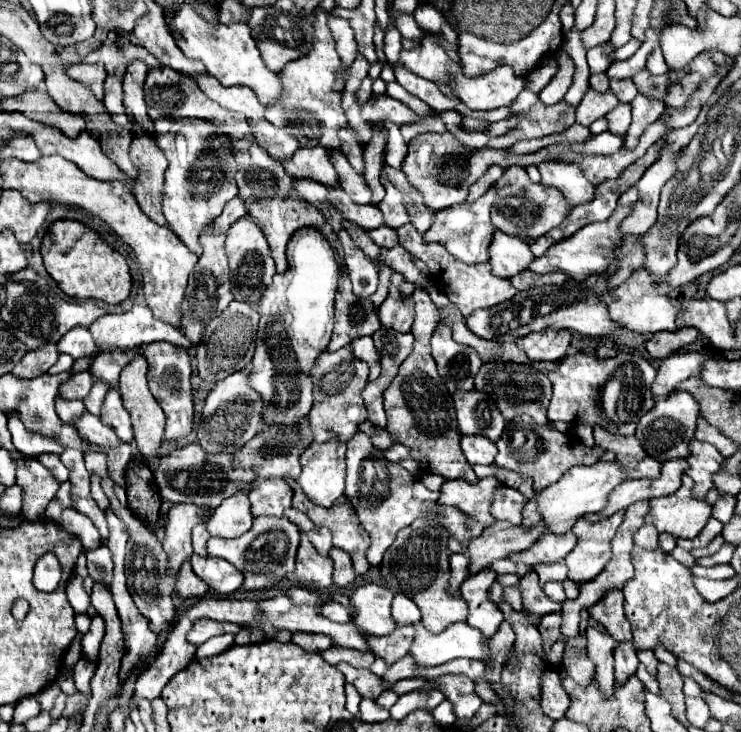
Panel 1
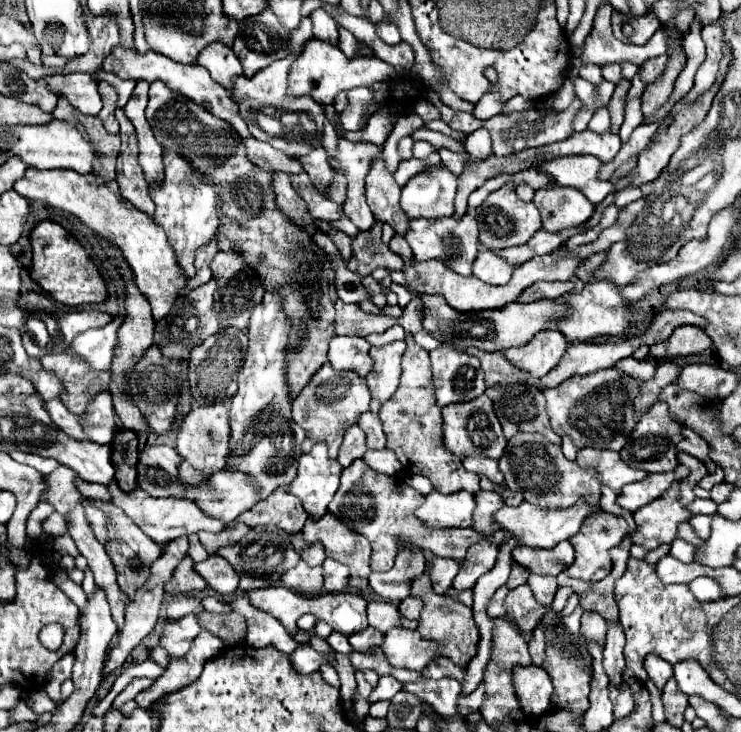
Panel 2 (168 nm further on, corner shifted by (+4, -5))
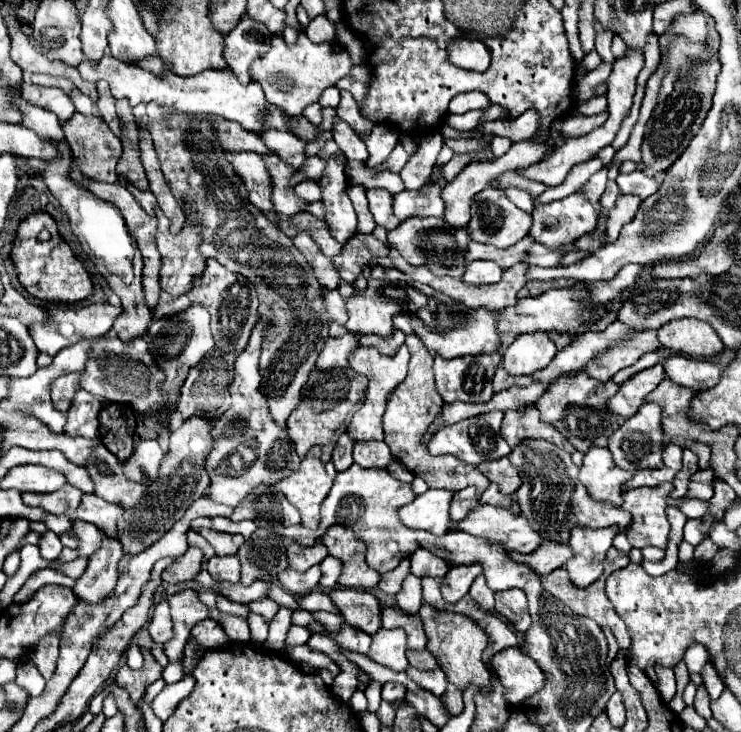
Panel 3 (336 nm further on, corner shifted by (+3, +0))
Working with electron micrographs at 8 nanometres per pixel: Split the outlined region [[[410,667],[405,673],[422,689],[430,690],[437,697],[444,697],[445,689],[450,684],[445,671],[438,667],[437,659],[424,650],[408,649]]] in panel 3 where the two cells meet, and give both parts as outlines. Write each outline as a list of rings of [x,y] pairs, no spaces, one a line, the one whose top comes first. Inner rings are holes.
[[[408,649],[408,662],[410,667],[415,667],[423,671],[435,670],[438,667],[437,659],[431,653],[424,650]]]
[[[409,667],[405,673],[413,682],[422,689],[430,690],[437,697],[444,697],[445,689],[450,684],[445,671],[437,667],[435,670],[423,671],[415,667]]]

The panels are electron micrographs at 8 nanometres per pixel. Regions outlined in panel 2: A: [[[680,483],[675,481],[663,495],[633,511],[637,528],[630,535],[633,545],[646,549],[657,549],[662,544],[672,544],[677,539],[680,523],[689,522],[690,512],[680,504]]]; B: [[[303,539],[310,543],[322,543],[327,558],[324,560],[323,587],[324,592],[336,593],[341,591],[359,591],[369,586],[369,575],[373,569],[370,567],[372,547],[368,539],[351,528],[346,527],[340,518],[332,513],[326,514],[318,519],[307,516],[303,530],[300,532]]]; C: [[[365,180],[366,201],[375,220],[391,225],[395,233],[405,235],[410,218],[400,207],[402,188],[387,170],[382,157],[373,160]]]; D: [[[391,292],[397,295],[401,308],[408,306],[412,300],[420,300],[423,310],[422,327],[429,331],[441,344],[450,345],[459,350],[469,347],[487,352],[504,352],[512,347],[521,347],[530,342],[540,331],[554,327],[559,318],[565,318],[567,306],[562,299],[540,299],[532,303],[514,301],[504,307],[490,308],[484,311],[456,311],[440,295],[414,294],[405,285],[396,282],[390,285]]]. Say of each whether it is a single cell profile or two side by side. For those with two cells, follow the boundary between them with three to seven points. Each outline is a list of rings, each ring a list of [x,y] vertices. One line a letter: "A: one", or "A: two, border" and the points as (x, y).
A: one
B: two, border (327, 558), (331, 557), (347, 566), (349, 588)
C: one
D: one

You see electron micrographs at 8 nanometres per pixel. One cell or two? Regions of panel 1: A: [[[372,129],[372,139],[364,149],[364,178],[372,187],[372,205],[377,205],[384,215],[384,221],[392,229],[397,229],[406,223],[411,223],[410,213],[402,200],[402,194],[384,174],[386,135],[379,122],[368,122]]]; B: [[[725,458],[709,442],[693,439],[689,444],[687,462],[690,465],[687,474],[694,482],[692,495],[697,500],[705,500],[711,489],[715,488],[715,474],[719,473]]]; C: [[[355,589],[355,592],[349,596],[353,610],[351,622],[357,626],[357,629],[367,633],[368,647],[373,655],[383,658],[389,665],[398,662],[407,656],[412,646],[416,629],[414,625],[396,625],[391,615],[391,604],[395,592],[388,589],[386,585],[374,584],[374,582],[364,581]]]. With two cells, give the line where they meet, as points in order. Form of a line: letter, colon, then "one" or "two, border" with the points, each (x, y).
A: two, border (382, 174), (379, 180), (384, 187), (384, 195), (377, 205)
B: one
C: two, border (397, 625), (385, 635), (367, 634)

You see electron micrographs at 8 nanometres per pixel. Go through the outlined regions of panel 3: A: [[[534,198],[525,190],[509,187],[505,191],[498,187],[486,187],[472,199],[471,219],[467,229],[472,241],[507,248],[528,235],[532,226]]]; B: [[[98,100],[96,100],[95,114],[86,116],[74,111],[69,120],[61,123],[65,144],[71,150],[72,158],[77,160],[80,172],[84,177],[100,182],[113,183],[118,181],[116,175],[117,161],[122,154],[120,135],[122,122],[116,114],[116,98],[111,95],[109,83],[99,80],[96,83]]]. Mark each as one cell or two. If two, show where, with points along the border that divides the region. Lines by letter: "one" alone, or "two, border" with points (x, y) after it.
A: two, border (505, 191), (504, 193), (520, 209), (530, 213)
B: two, border (95, 114), (107, 126), (119, 137)

